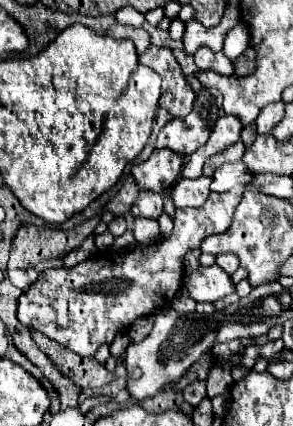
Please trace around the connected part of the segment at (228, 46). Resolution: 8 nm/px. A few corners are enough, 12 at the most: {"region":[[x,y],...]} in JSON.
{"region":[[243,23],[227,31],[223,53],[231,61],[249,47]]}

